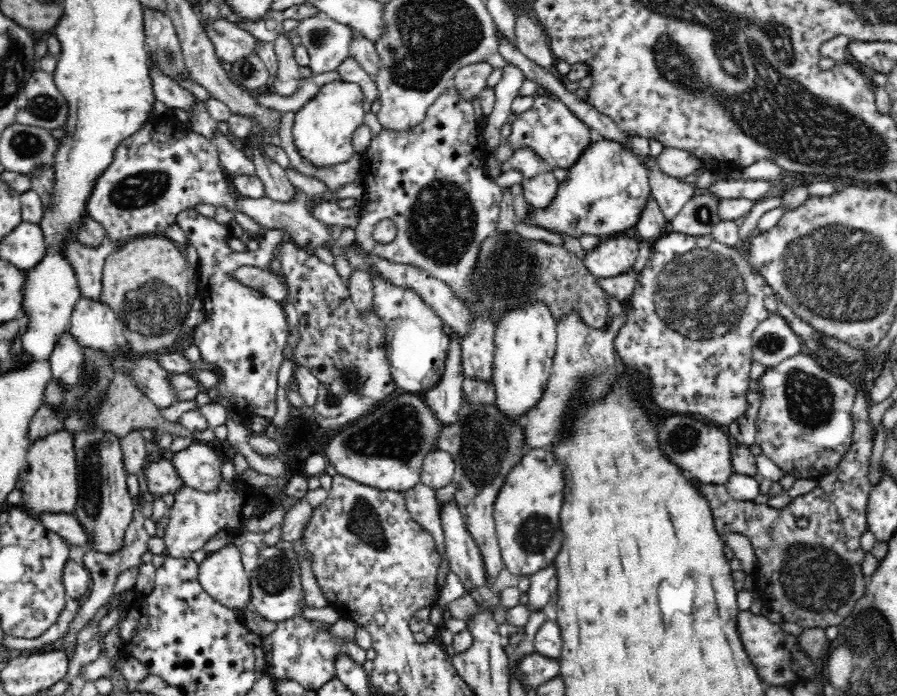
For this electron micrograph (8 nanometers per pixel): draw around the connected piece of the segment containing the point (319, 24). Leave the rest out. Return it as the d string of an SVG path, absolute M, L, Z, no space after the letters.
M321 11L313 18L300 21L293 35L298 36L301 45L308 50L309 68L314 75L336 71L338 66L349 57L350 44L354 38L352 28L328 18Z

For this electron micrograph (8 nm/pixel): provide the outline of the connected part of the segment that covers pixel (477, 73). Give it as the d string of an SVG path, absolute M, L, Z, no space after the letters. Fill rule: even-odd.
M488 62L464 66L458 70L452 86L458 89L462 98L472 101L474 98L480 97L481 91L487 88L487 79L493 70Z

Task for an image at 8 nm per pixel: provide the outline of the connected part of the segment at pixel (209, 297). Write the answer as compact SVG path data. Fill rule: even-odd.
M195 208L183 210L176 217L175 223L185 232L189 242L196 248L199 256L196 276L198 280L198 302L201 307L204 320L203 323L194 328L194 342L200 350L200 359L204 359L210 365L216 365L218 372L218 384L216 388L206 389L210 402L217 402L220 394L231 400L232 407L243 416L258 415L270 420L276 414L276 390L278 390L278 369L284 359L284 346L288 342L289 326L285 315L285 310L279 301L267 297L264 292L248 288L240 284L230 275L240 266L257 266L262 270L269 270L270 262L275 258L275 252L279 244L284 241L285 231L267 231L260 239L259 248L255 251L236 252L228 245L228 240L232 239L228 224L220 224L214 217L206 217L196 211Z

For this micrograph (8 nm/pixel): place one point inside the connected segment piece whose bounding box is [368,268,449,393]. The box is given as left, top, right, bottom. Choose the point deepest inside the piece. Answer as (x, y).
(417, 340)

